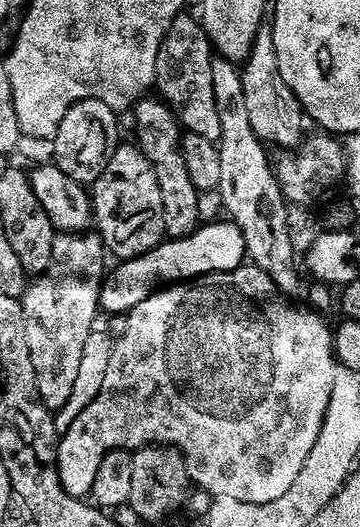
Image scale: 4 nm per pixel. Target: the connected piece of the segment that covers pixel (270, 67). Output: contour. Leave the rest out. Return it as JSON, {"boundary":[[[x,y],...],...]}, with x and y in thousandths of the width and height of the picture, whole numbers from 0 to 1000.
{"boundary":[[[728,57],[717,65],[711,89],[700,93],[675,148],[683,203],[694,214],[694,235],[706,239],[706,254],[714,262],[731,266],[736,275],[769,273],[772,279],[789,281],[778,285],[831,283],[850,264],[850,252],[844,252],[850,214],[828,194],[817,171],[794,163],[783,148],[783,133],[772,133],[772,95],[761,95],[753,59]]]}

